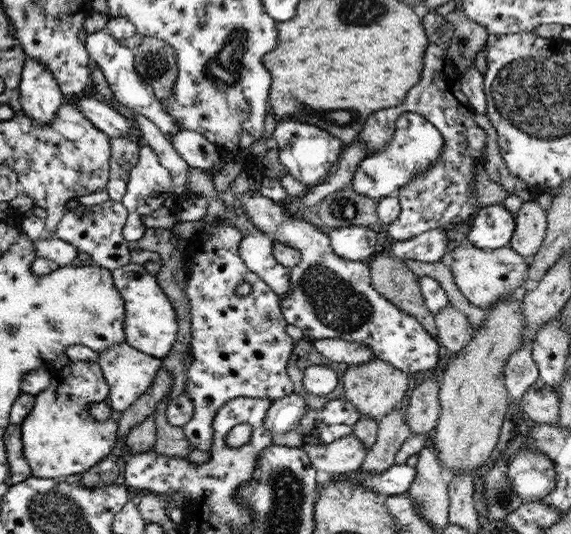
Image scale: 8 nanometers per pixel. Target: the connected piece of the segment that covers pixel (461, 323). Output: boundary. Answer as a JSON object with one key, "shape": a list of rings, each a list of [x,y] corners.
{"shape":[[[452,302],[435,315],[438,336],[436,340],[446,347],[448,353],[456,355],[475,334],[470,320]]]}

